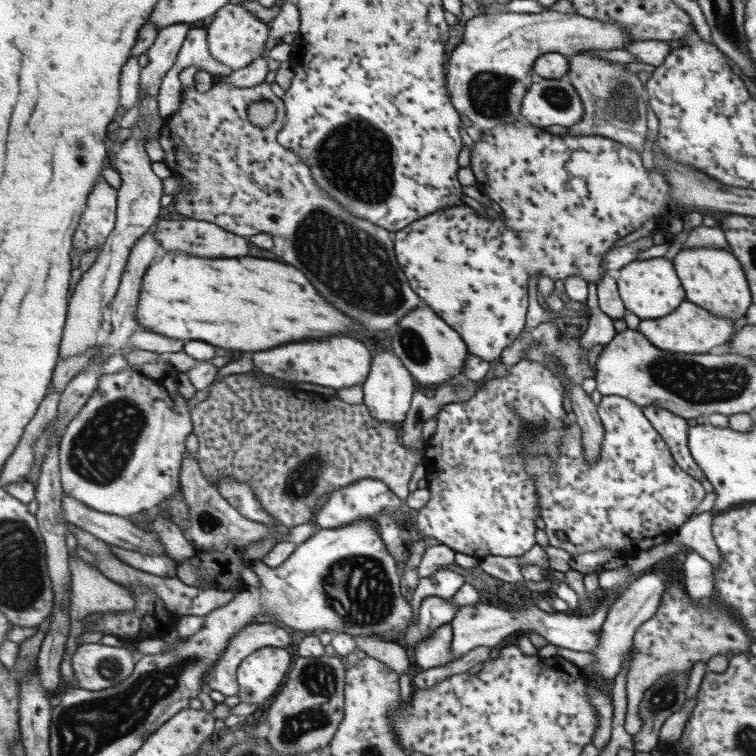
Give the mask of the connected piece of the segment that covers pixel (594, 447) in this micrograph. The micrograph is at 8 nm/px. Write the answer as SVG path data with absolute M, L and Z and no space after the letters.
M569 385L576 415L576 424L582 430L583 448L586 449L587 460L591 464L597 464L601 460L601 450L603 450L603 440L605 440L605 428L598 414L598 406L593 404L591 396L581 385Z

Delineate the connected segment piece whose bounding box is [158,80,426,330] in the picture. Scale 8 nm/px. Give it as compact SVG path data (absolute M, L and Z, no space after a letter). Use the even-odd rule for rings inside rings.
M221 80L214 83L211 88L203 93L198 92L193 88L187 88L184 90L181 96L181 110L175 112L173 116L170 116L165 122L161 130L161 137L158 142L161 144L162 149L165 152L165 158L162 165L171 167L173 171L173 177L179 177L181 183L185 183L183 190L175 194L175 210L179 214L183 214L186 217L191 217L197 220L204 220L213 224L218 224L221 228L227 229L227 232L232 232L239 236L255 236L259 232L266 232L273 235L274 238L274 254L279 254L287 264L295 264L295 268L303 268L303 272L307 272L307 276L311 276L311 282L315 284L315 288L319 288L319 292L323 292L323 296L327 296L327 300L331 300L337 308L343 308L343 312L347 312L351 318L359 320L363 326L367 328L391 328L401 322L401 319L405 318L409 312L414 311L419 306L425 306L426 302L422 296L414 291L410 285L410 280L407 278L406 272L403 270L402 265L398 261L396 255L396 244L394 234L379 226L373 224L371 220L365 220L365 218L359 218L359 216L353 216L343 204L339 204L339 200L331 198L329 192L325 192L319 182L315 180L314 170L303 158L299 157L297 153L292 152L290 149L284 148L278 141L278 134L285 128L287 123L287 106L285 106L285 100L283 97L275 96L269 83L263 81L253 88L235 88L235 85L231 84L231 80ZM267 100L275 104L277 108L277 119L273 122L273 125L269 127L261 128L251 119L247 112L247 108L255 102L263 102Z

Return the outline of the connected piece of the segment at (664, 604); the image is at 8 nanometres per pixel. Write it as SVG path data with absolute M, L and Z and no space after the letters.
M669 582L655 614L641 624L632 637L633 657L625 675L626 711L624 731L633 735L639 731L641 720L637 716L639 701L644 692L663 674L689 674L695 662L706 664L711 656L731 657L739 653L749 653L753 642L743 626L727 608L711 598L705 606L699 599L693 603L685 587L679 582Z

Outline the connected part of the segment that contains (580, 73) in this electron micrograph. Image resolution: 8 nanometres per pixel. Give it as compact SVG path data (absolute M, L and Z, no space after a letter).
M581 51L579 54L569 56L569 74L567 79L574 84L586 105L586 114L583 119L575 123L569 130L575 136L601 135L611 140L616 140L621 145L636 152L643 144L645 128L645 90L639 78L629 71L625 64L609 62L592 54L591 51Z

